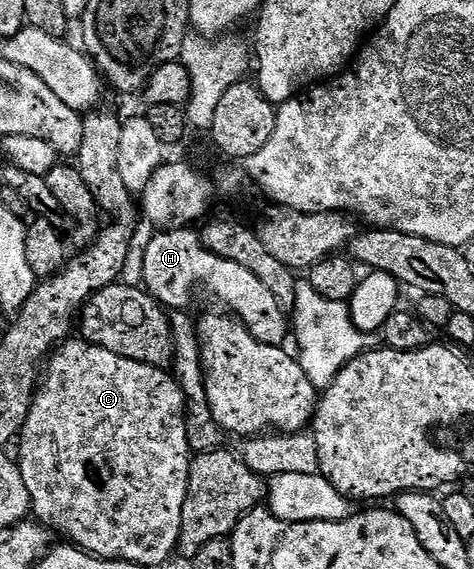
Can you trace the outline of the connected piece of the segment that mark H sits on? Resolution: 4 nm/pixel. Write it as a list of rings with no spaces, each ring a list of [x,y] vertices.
[[[193,228],[168,229],[155,232],[155,237],[142,253],[142,277],[144,288],[159,305],[167,310],[186,311],[194,297],[194,285],[207,289],[222,306],[244,323],[244,327],[260,343],[269,345],[287,344],[292,333],[292,321],[287,310],[276,303],[276,295],[252,275],[252,271],[232,263],[206,249],[201,236]]]

